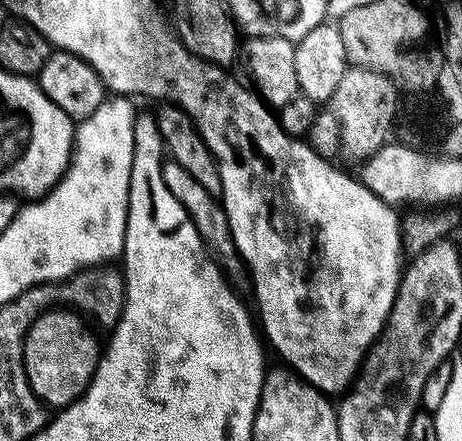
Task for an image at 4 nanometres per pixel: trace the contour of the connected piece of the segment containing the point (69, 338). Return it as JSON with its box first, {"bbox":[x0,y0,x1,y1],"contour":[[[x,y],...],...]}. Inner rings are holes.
{"bbox":[25,308,101,410],"contour":[[[66,308],[50,309],[38,316],[25,335],[25,376],[29,388],[45,407],[61,410],[74,404],[86,392],[101,356],[101,343],[82,327],[82,319],[75,311]]]}

